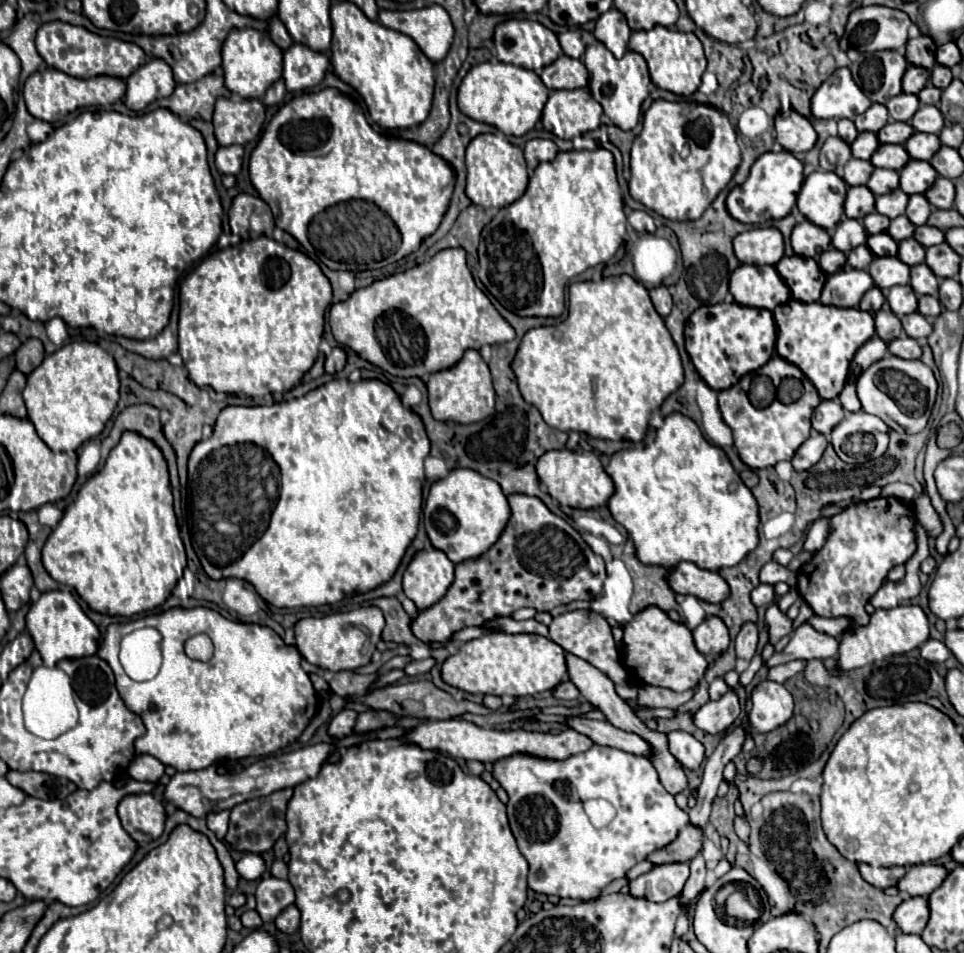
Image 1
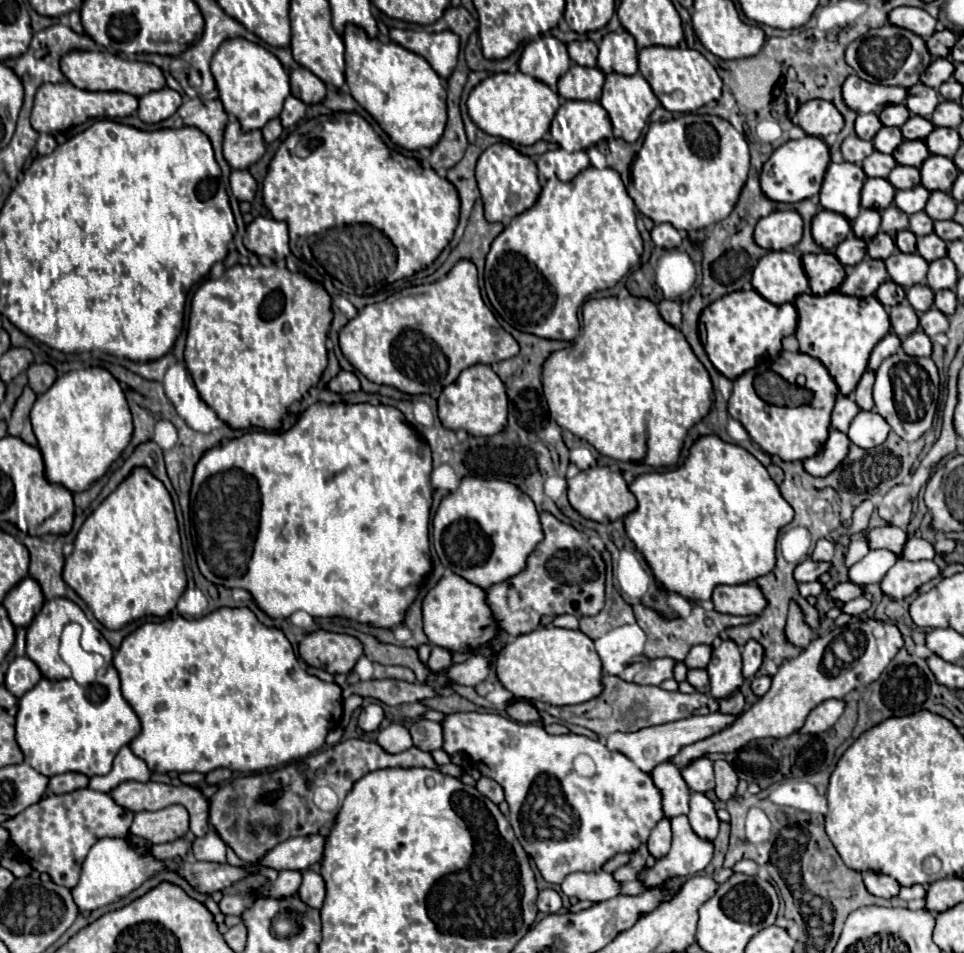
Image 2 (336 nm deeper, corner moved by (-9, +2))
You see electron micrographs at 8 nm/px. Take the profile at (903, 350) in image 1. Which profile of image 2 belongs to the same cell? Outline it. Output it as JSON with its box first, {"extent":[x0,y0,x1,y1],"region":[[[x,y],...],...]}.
{"extent":[902,330,932,356],"region":[[[916,330],[912,336],[908,336],[902,342],[902,348],[908,356],[930,356],[932,354],[932,342],[928,336],[924,336],[924,332]]]}

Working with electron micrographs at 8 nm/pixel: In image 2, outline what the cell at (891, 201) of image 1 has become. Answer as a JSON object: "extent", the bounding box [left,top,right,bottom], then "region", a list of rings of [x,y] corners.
{"extent":[894,186,930,216],"region":[[[916,186],[916,188],[910,188],[910,190],[898,190],[896,196],[894,196],[894,204],[910,216],[910,214],[924,210],[928,196],[930,196],[930,192],[924,186]]]}

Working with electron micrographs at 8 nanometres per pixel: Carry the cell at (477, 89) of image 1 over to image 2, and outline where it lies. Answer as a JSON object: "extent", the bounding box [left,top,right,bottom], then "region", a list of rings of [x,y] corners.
{"extent":[468,74,560,144],"region":[[[492,74],[482,80],[468,96],[468,114],[478,128],[492,136],[500,136],[514,144],[534,144],[538,142],[550,128],[550,122],[560,106],[560,96],[548,88],[544,82],[524,74]]]}

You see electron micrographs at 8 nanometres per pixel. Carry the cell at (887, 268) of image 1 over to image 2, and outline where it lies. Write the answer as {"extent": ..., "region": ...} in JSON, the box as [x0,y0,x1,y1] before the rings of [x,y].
{"extent":[886,250,928,290],"region":[[[896,250],[890,258],[886,258],[886,270],[888,270],[892,282],[896,282],[904,290],[908,290],[914,284],[926,282],[928,262],[918,252],[904,254],[904,252]]]}

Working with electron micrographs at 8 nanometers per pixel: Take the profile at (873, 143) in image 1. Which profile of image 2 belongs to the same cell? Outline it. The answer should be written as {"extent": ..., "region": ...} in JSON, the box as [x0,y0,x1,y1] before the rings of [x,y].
{"extent":[872,128,902,154],"region":[[[880,128],[880,132],[874,136],[872,144],[878,152],[884,152],[884,154],[892,154],[898,144],[902,142],[902,134],[900,134],[900,128]]]}

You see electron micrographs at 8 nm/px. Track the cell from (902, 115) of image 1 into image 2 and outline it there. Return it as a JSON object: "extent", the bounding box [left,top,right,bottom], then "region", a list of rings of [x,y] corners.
{"extent":[906,82,938,118],"region":[[[922,82],[914,84],[912,88],[908,88],[906,108],[910,110],[910,114],[930,118],[936,106],[938,106],[938,92],[934,88],[924,86]]]}

